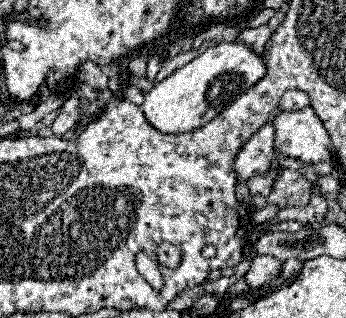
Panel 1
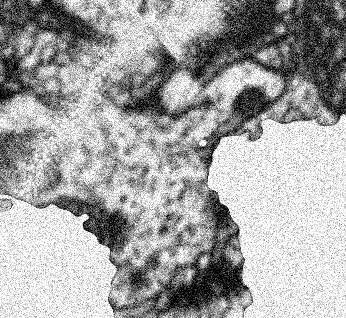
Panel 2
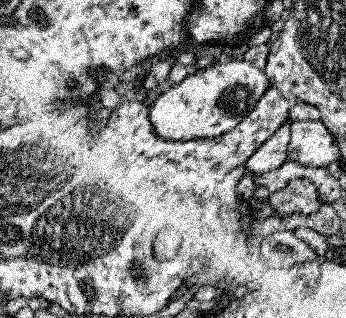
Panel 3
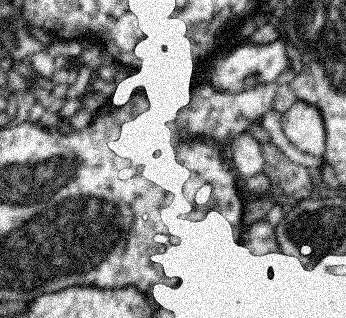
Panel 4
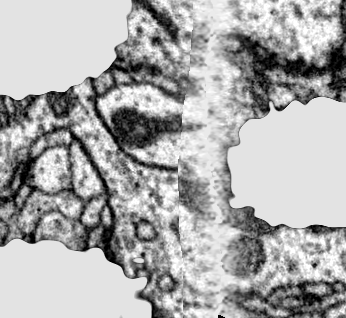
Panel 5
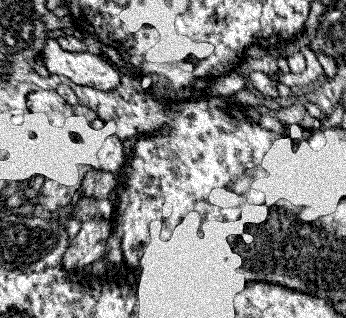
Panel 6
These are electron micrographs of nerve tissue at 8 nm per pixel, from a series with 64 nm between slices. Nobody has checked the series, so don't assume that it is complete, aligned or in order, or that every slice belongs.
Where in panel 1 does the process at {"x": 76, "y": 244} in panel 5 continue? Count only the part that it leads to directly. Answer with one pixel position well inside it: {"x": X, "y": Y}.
{"x": 291, "y": 189}

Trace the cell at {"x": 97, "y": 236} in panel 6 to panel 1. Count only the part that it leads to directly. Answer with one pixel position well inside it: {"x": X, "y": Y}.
{"x": 263, "y": 270}

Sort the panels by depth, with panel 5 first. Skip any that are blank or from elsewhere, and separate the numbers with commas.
5, 3, 1, 2, 4, 6

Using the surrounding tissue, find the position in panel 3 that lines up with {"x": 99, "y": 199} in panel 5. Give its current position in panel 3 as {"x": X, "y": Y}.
{"x": 254, "y": 170}

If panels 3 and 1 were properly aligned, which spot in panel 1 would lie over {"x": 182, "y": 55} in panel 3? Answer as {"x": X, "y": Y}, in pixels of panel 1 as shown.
{"x": 164, "y": 46}

